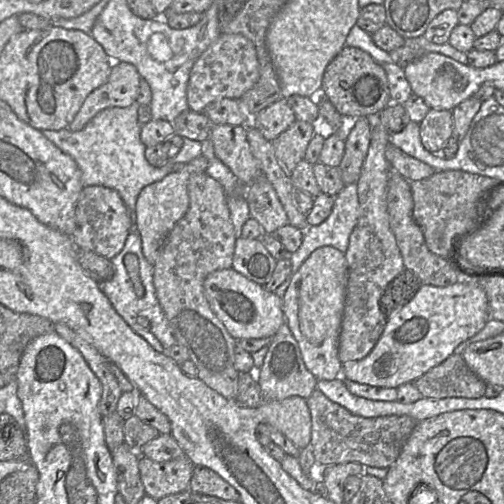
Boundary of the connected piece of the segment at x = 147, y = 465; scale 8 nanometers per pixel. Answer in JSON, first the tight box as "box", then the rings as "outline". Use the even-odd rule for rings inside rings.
{"box":[138,455,196,500],"outline":[[[186,455],[164,462],[157,462],[145,456],[140,456],[138,465],[146,495],[159,500],[167,495],[190,491],[190,479],[196,466]]]}

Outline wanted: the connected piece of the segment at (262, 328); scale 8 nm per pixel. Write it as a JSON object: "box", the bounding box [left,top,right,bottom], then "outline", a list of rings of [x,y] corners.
{"box":[204,268,286,341],"outline":[[[233,268],[211,273],[204,282],[204,289],[211,309],[237,341],[245,338],[272,338],[286,322],[282,298]]]}

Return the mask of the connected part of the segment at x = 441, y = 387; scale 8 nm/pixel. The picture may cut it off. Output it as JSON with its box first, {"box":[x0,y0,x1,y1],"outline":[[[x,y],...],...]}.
{"box":[413,353,488,399],"outline":[[[456,353],[413,383],[425,398],[477,399],[485,396],[488,385]]]}

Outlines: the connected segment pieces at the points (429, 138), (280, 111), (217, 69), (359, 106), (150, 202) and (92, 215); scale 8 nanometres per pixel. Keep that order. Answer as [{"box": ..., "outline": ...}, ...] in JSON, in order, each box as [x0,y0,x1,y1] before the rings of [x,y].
[{"box":[420,109,452,152],"outline":[[[430,109],[420,124],[420,138],[429,152],[439,152],[452,137],[452,111]]]},{"box":[254,98,297,141],"outline":[[[285,98],[271,104],[254,117],[254,128],[269,141],[276,139],[288,129],[297,118]]]},{"box":[187,34,259,113],"outline":[[[220,34],[194,63],[187,84],[189,110],[204,113],[206,107],[224,98],[240,99],[259,79],[259,62],[253,43],[239,34]]]},{"box":[320,46,391,120],"outline":[[[345,46],[327,66],[320,95],[329,99],[347,120],[377,117],[391,104],[389,82],[383,65],[367,52],[354,47]]]},{"box":[135,155,208,266],"outline":[[[200,155],[180,170],[169,173],[161,181],[147,185],[140,192],[136,203],[135,224],[141,236],[143,254],[151,265],[154,266],[166,237],[189,208],[187,187],[190,176],[206,172],[208,164],[208,159]]]},{"box":[70,185,132,260],"outline":[[[95,185],[82,189],[75,206],[75,229],[70,236],[77,250],[92,251],[110,260],[123,249],[132,230],[132,216],[116,190]]]}]

